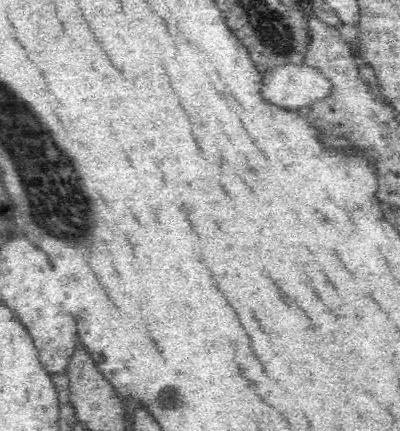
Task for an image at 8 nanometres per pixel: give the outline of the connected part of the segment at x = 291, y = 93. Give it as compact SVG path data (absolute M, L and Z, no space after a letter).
M307 63L269 66L263 74L265 86L262 88L262 95L282 108L298 110L306 105L320 102L322 99L328 99L329 95L333 94L334 84L329 76Z

